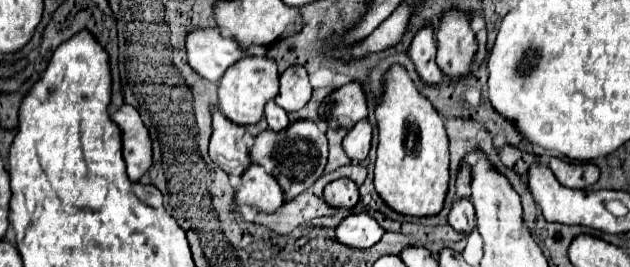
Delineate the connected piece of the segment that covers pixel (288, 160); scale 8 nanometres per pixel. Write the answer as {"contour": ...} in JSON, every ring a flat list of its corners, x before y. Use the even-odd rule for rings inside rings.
{"contour":[[312,120,292,122,282,132,264,130,254,138,254,144,250,148,250,160,262,166,278,180,286,200,292,200,294,196,300,196,302,192,306,192,322,176,326,158,328,158,326,134]]}

